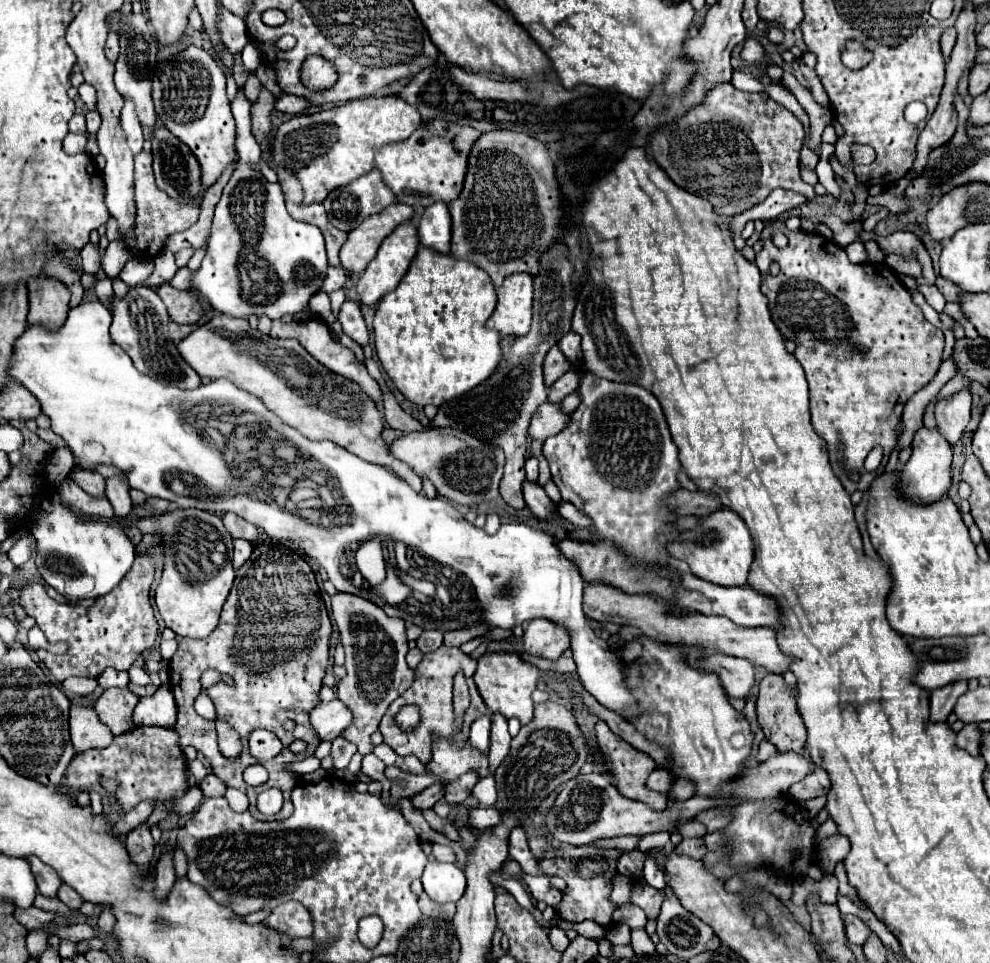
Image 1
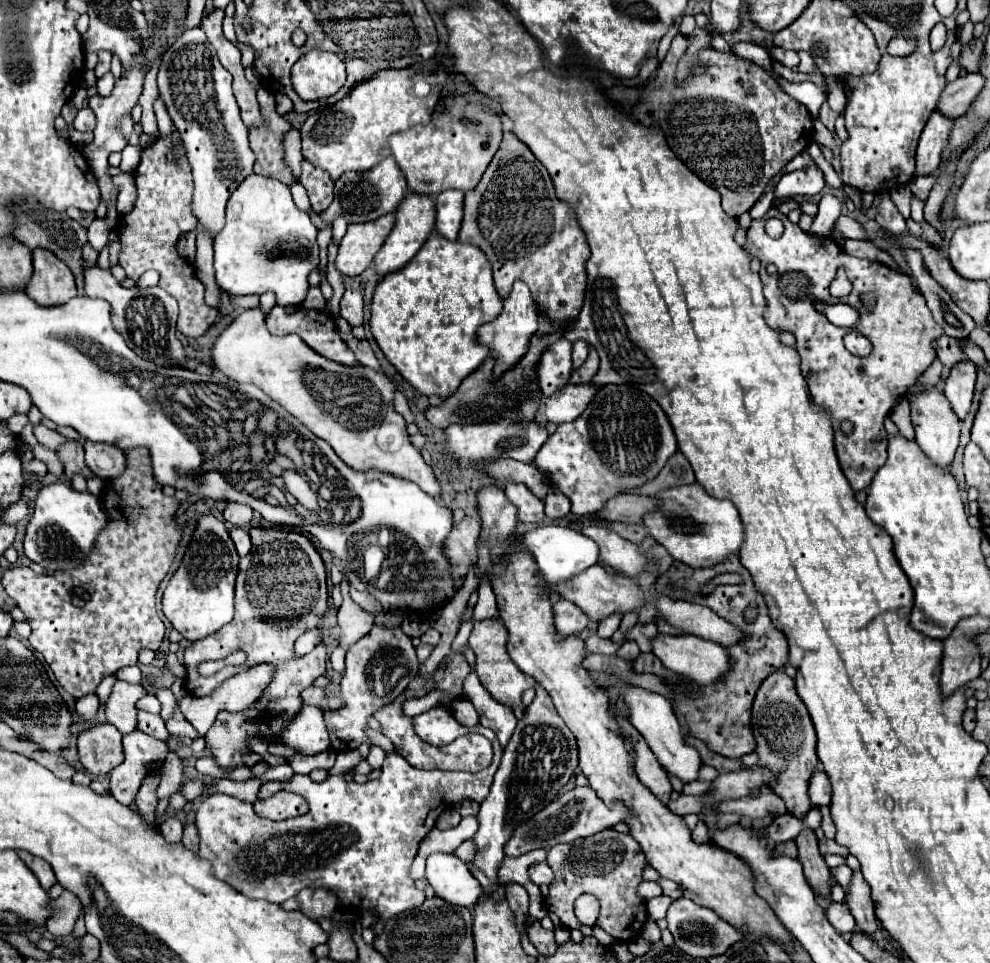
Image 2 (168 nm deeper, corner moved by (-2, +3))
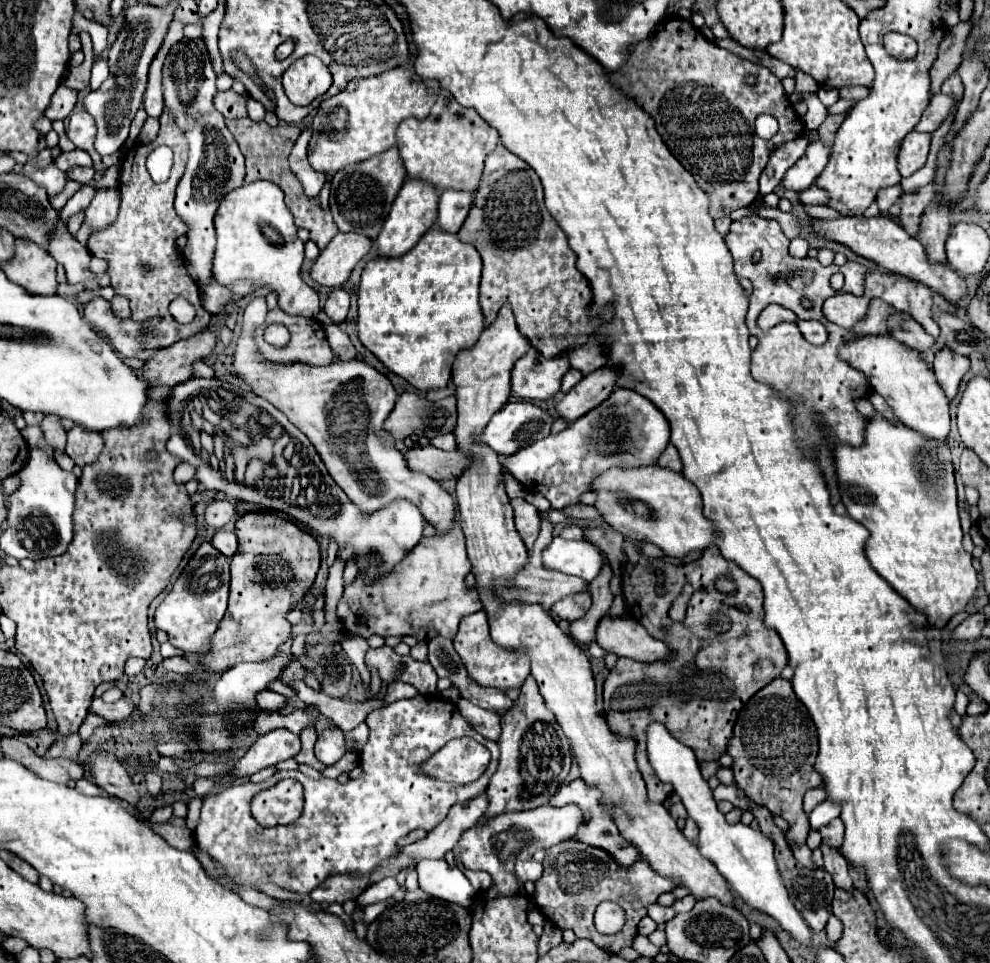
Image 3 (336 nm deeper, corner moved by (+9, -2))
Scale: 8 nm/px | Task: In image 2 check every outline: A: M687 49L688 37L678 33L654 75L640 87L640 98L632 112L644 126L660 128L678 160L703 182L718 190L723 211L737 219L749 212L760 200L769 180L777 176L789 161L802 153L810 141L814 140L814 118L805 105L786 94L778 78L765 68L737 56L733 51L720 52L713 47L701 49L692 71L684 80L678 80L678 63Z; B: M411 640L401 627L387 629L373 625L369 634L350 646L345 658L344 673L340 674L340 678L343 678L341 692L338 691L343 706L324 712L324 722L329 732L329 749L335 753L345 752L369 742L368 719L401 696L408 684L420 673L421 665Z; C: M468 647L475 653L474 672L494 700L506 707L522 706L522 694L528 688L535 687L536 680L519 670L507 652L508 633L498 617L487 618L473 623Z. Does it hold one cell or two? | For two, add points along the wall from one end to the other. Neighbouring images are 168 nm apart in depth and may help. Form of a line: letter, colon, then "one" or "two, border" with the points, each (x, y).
A: one
B: one
C: one

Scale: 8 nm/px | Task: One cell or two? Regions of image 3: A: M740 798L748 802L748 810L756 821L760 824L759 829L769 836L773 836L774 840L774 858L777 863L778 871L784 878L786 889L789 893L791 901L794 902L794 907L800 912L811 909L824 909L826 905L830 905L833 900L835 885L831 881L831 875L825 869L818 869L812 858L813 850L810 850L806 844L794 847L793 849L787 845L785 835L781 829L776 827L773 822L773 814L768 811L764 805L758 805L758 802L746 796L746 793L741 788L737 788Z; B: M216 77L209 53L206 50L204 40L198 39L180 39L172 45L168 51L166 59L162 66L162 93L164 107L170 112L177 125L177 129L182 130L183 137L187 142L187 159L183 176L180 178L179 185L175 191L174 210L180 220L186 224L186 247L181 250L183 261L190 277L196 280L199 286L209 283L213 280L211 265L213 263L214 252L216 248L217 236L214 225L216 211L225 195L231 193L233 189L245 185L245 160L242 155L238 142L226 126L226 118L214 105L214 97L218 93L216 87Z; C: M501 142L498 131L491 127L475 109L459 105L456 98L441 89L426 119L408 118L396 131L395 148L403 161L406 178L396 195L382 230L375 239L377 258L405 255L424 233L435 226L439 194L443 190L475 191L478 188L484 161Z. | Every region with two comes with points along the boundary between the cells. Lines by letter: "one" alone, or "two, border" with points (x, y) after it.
A: two, border (792, 849), (793, 857), (800, 864), (808, 868), (817, 869)
B: one
C: two, border (407, 180), (424, 180), (430, 183), (439, 193)

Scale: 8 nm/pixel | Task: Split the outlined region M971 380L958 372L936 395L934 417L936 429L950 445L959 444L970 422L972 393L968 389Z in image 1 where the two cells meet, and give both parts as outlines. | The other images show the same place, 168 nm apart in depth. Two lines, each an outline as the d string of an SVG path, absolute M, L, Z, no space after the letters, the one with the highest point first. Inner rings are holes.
M958 372L955 377L952 377L952 379L947 381L947 383L943 385L944 387L940 389L939 394L936 395L936 402L939 402L941 399L944 399L947 396L949 397L954 393L958 393L958 391L963 388L968 388L970 383L971 380L968 377Z
M968 388L936 402L936 429L950 445L955 446L962 439L963 432L970 422L971 406L972 393Z

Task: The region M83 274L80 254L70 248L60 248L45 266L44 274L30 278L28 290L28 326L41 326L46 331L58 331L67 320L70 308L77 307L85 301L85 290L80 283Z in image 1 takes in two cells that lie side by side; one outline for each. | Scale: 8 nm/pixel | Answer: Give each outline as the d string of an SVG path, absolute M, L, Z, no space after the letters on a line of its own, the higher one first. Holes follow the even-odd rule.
M60 248L45 266L44 276L61 281L70 292L69 307L85 301L85 290L80 283L83 274L80 254L70 248Z
M47 276L30 278L28 290L28 326L41 326L46 331L58 331L67 320L70 292L56 279Z

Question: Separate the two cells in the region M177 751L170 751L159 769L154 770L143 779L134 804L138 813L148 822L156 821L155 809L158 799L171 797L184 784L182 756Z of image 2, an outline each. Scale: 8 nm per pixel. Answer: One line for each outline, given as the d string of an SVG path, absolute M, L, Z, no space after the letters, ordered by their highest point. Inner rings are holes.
M170 751L158 769L162 774L160 786L157 789L158 799L170 798L184 784L185 774L183 766L181 766L182 756L177 756L178 754L177 751Z
M154 770L143 779L141 788L134 804L137 806L138 813L148 822L156 821L155 809L158 805L157 789L160 786L162 774L160 770Z

